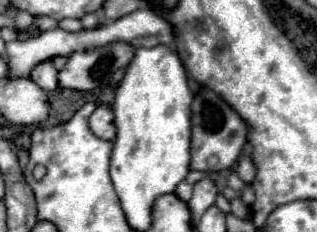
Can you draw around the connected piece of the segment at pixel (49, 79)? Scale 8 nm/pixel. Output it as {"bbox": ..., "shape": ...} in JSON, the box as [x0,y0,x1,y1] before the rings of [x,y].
{"bbox":[30,62,58,92],"shape":[[[40,62],[40,64],[32,70],[30,78],[32,78],[42,90],[46,90],[46,92],[58,88],[58,70],[54,68],[52,62]]]}

